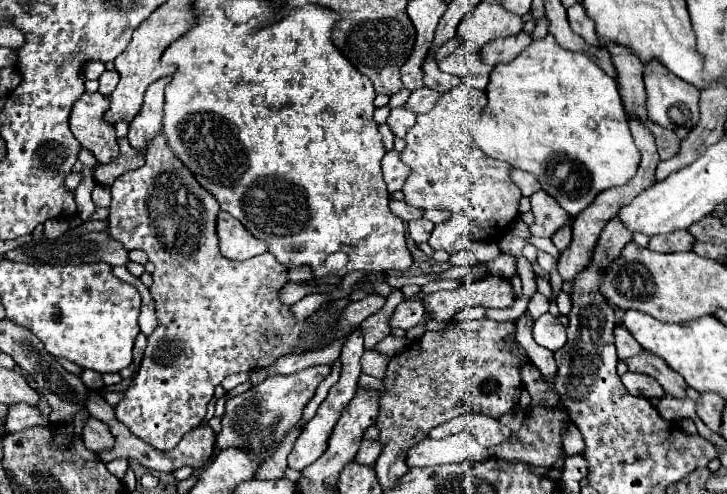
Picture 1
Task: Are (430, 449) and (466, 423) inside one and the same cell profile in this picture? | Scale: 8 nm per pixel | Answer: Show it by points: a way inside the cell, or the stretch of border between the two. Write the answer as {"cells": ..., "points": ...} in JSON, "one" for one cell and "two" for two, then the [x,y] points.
{"cells":"two","points":[[429,437],[443,439],[453,434],[468,432],[474,436],[474,439],[482,447],[488,449]]}

